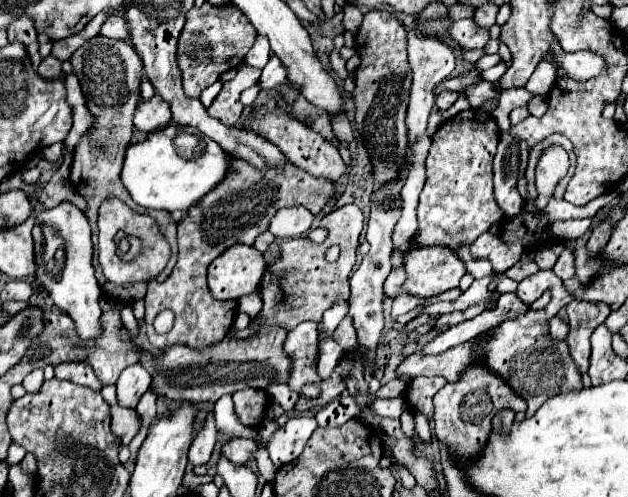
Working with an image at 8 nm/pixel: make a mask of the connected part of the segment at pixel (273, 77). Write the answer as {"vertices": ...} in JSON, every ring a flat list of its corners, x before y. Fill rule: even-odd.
{"vertices":[[271,55,271,59,269,59,269,63,263,67,263,71,261,71,261,79,259,79,259,87,261,89,273,89,275,85,279,85,279,83,287,83,287,79,285,79,285,67,281,65,281,61,275,57,275,55]]}

